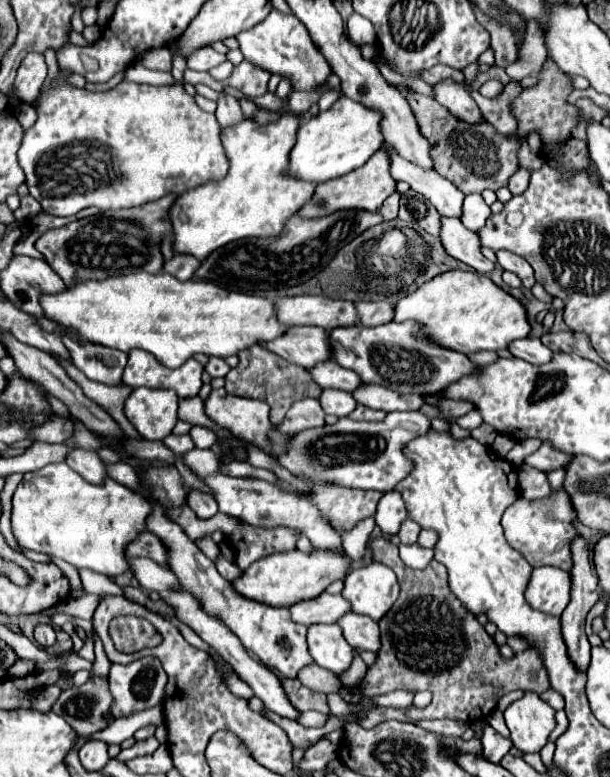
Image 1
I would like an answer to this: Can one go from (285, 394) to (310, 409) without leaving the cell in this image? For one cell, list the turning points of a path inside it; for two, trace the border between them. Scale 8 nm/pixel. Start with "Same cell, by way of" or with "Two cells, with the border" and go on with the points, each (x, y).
Two cells, with the border (277, 427), (283, 422), (287, 411), (297, 399), (317, 397)

